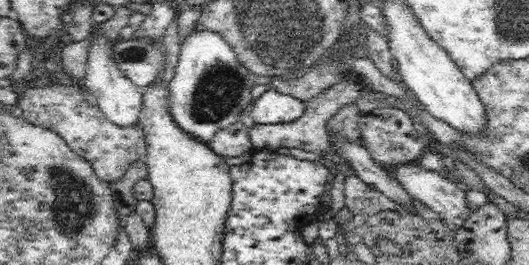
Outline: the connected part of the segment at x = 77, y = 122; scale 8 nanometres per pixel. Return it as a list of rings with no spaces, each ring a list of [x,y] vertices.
[[[52,84],[27,88],[16,106],[22,108],[26,121],[60,135],[74,153],[91,163],[96,175],[105,182],[118,181],[131,163],[146,158],[146,140],[140,123],[130,127],[112,123],[84,87]]]

